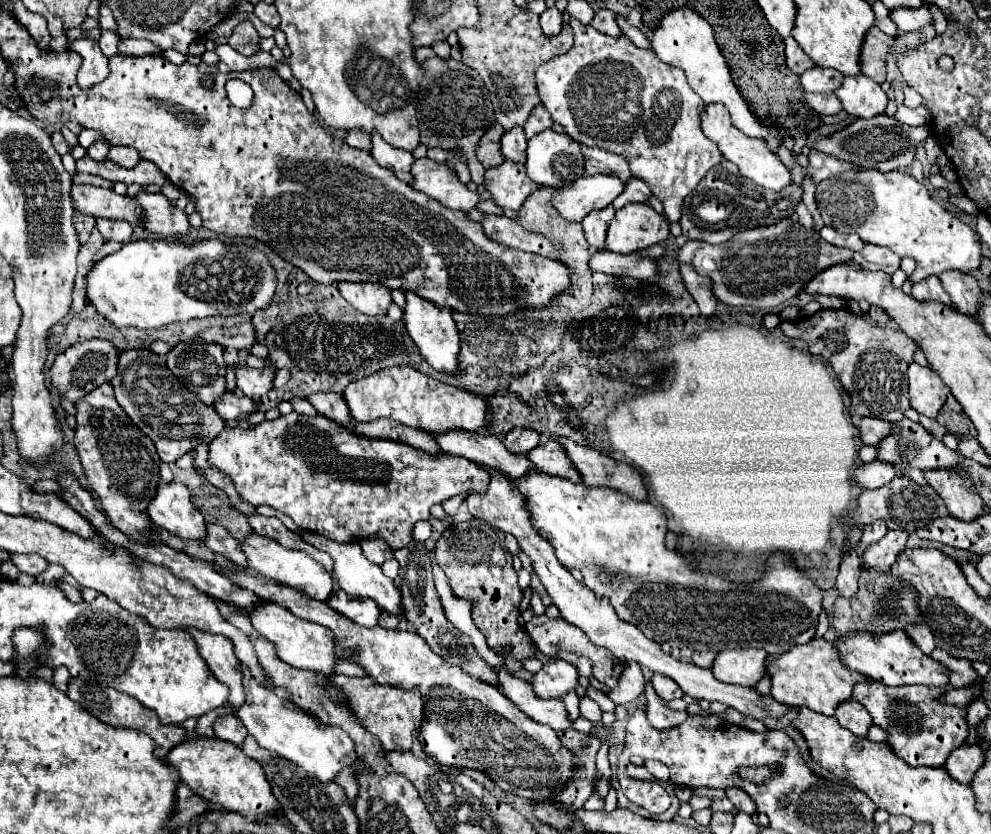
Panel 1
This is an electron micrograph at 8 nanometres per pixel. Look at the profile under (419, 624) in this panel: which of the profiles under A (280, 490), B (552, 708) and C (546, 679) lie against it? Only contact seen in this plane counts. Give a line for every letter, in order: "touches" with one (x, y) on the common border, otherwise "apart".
A: touches (403, 547)
B: touches (495, 676)
C: apart

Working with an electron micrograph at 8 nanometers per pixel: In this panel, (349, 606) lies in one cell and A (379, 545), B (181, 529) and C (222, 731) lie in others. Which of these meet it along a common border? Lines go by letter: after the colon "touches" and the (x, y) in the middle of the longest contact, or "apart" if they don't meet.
A: apart
B: apart
C: apart

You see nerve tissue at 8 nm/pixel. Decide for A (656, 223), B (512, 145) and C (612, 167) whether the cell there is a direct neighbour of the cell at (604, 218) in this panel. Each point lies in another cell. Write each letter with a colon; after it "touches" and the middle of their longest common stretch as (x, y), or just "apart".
A: touches (607, 228)
B: apart
C: apart

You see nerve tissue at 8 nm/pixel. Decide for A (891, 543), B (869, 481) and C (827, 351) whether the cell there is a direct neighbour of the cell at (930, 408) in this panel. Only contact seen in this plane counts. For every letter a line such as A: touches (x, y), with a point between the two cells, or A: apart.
A: apart
B: apart
C: touches (908, 384)

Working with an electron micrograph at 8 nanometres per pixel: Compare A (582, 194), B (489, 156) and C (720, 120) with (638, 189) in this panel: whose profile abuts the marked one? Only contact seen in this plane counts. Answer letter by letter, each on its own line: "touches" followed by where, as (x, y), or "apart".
A: touches (619, 194)
B: apart
C: apart

